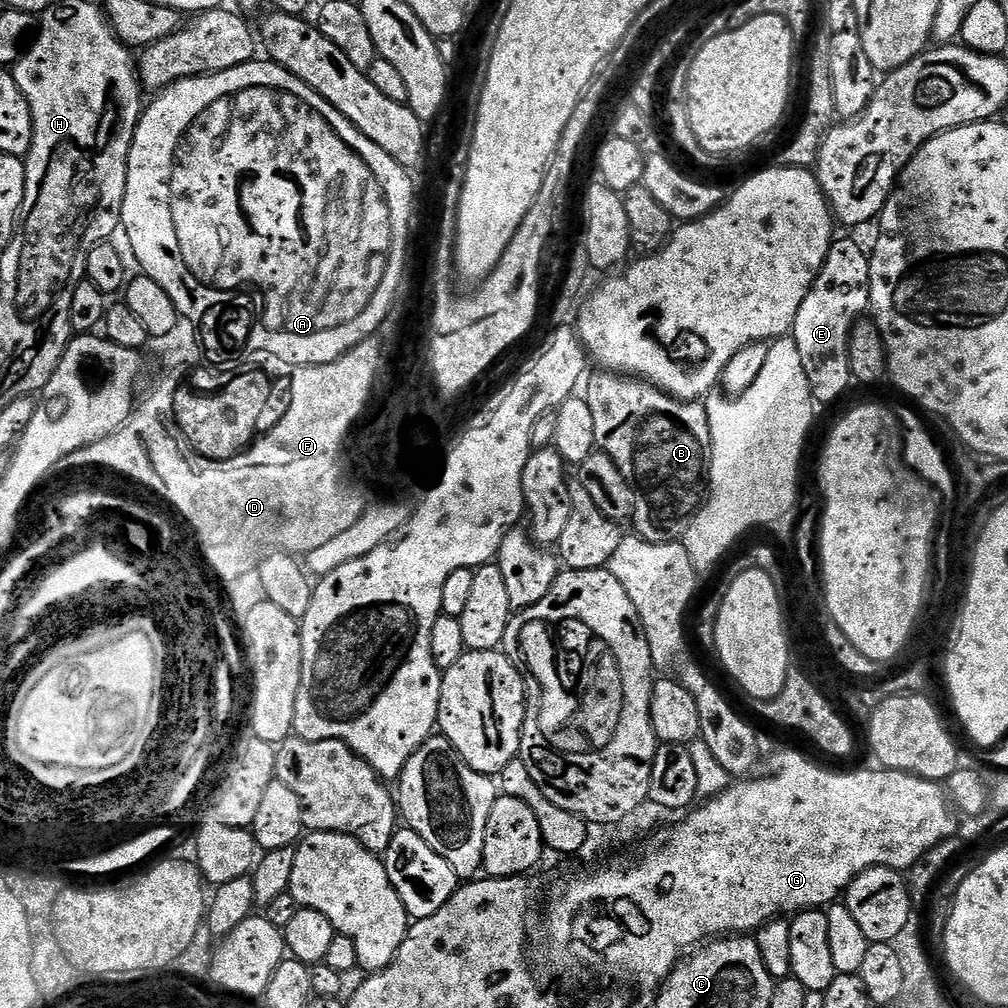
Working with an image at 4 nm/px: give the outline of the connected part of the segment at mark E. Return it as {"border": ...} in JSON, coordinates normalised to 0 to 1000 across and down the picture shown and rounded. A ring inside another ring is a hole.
{"border":[[[826,237],[823,248],[819,252],[819,260],[813,265],[806,287],[796,296],[796,304],[792,304],[792,312],[788,315],[785,335],[792,339],[792,351],[796,354],[796,364],[800,366],[800,375],[804,379],[806,396],[811,402],[825,401],[841,384],[846,384],[847,378],[843,367],[843,331],[850,317],[854,316],[853,306],[860,307],[863,299],[863,254],[845,238]]]}

